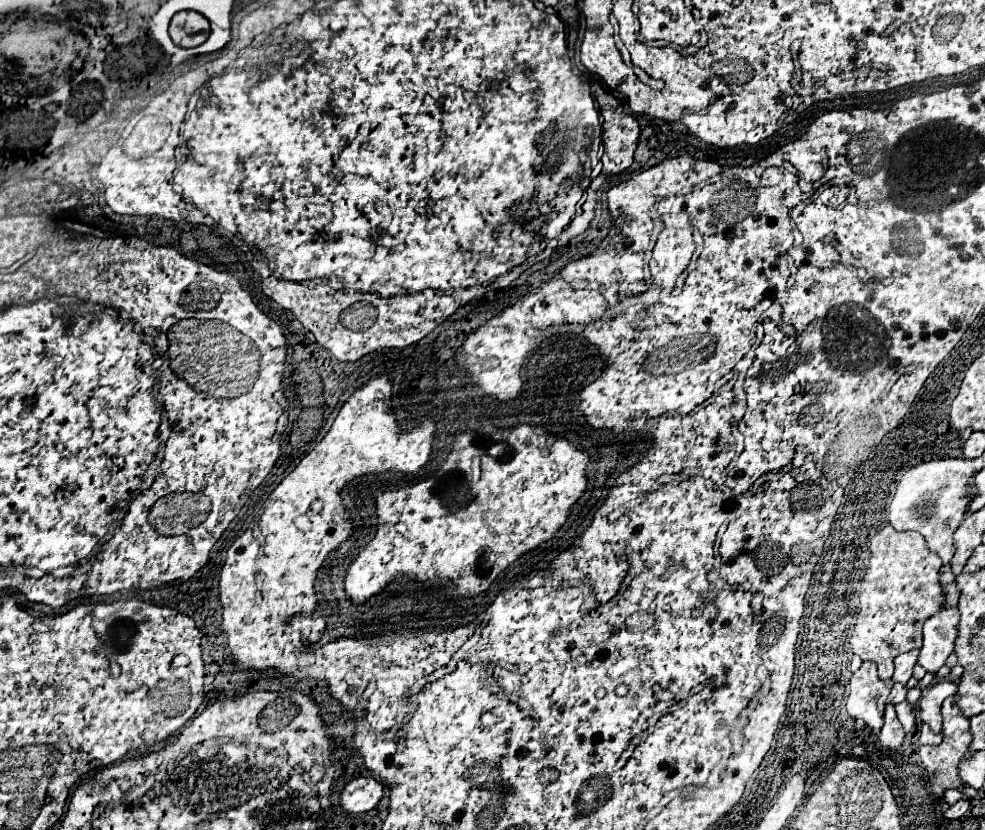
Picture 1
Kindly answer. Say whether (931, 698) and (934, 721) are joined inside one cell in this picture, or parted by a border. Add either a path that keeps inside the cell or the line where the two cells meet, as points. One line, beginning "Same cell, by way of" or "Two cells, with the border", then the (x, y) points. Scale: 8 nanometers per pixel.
Same cell, by way of (931, 710)

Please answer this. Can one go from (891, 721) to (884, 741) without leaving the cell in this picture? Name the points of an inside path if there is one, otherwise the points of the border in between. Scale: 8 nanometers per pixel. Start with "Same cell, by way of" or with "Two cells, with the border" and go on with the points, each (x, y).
Same cell, by way of (888, 731)

